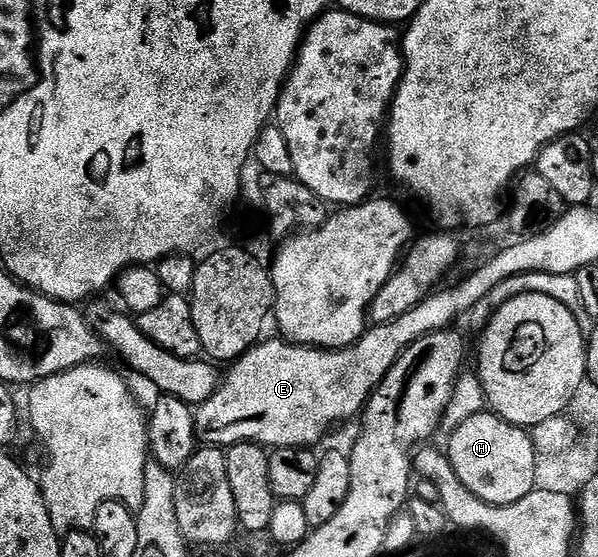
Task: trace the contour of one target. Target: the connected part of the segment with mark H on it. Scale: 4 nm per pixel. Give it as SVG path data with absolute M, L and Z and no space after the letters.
M492 410L480 411L460 429L455 429L453 436L447 440L447 454L459 481L463 481L475 497L492 507L517 503L538 486L539 456L533 447L532 434L524 427L499 418Z

